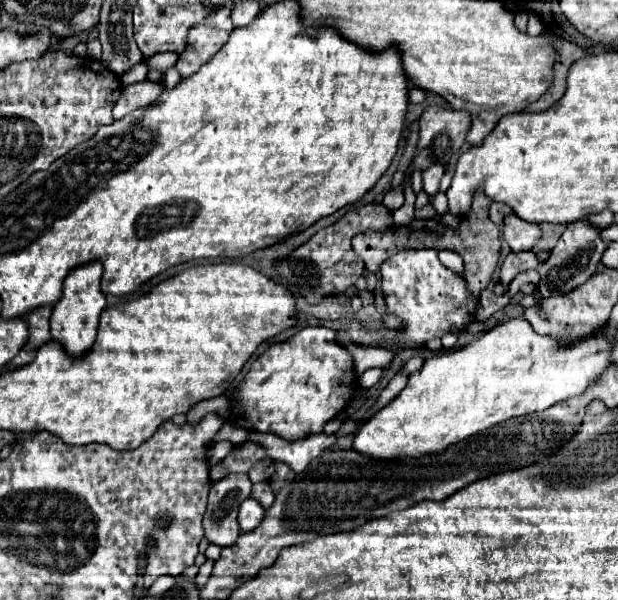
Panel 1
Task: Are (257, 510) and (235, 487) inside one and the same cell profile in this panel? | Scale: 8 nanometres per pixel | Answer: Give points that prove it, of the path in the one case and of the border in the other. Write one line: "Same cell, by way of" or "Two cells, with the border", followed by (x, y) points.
Two cells, with the border (242, 532), (241, 528), (239, 527), (238, 520), (239, 507), (241, 506), (241, 503), (245, 501), (245, 499), (251, 497)

